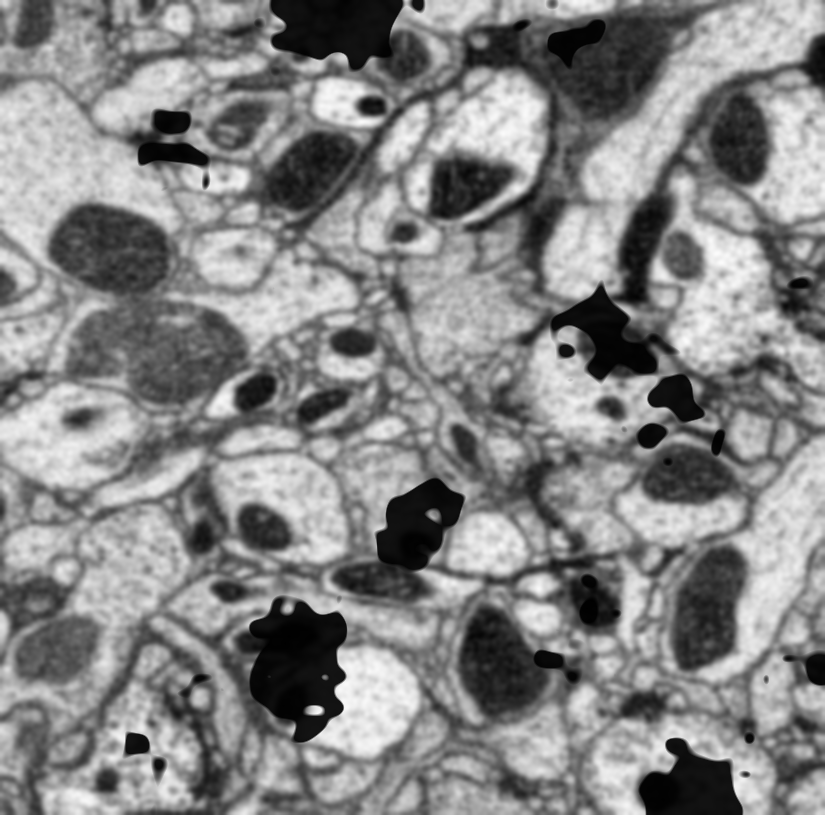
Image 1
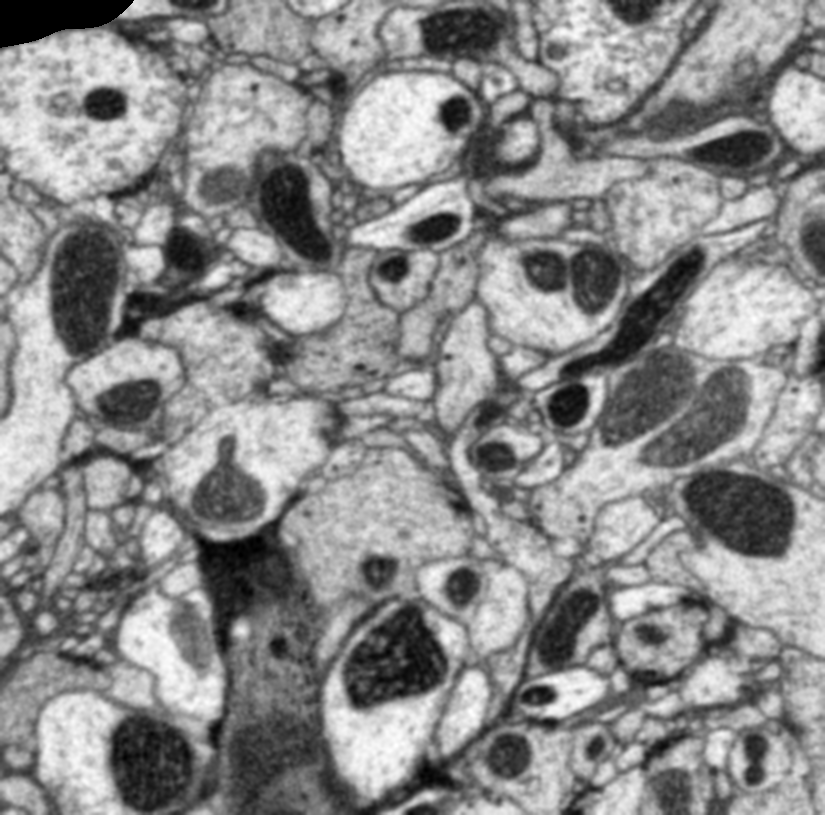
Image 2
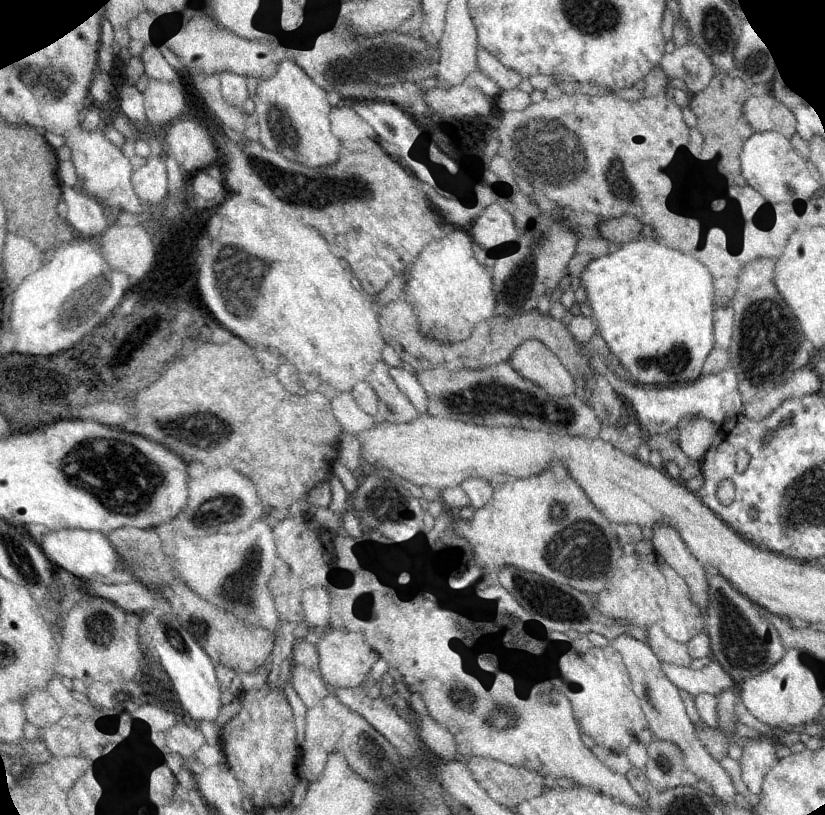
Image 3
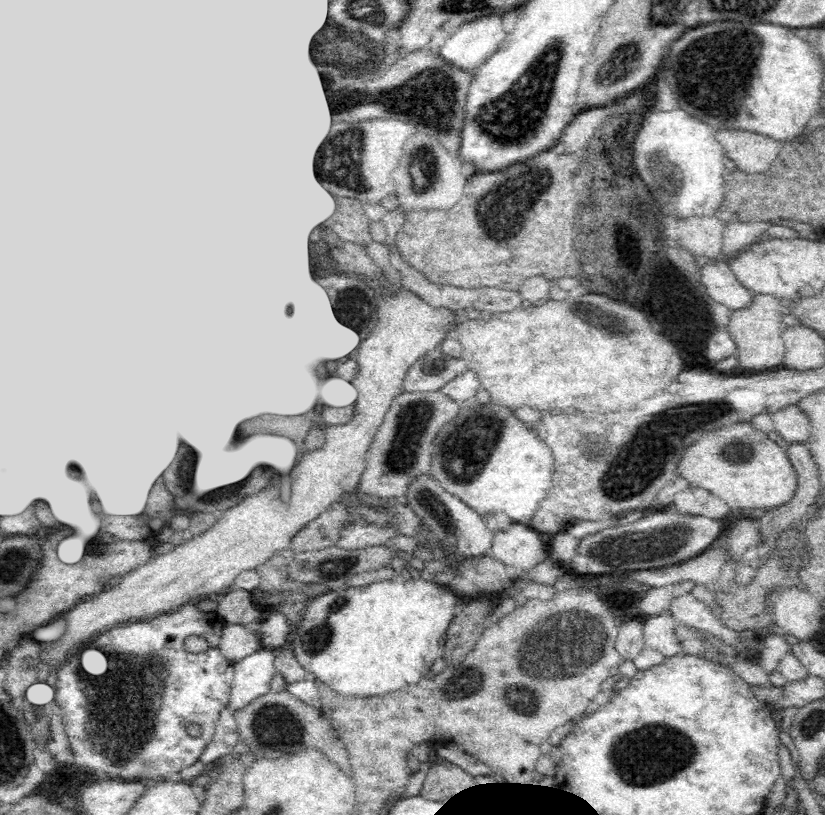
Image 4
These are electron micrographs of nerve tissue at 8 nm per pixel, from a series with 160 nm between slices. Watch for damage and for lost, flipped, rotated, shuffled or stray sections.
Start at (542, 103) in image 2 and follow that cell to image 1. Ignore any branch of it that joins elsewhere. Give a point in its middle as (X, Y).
(209, 603)

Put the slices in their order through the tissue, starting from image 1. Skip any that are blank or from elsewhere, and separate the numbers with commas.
1, 2, 3, 4

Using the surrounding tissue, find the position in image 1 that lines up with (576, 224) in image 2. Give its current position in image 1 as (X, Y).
(217, 544)

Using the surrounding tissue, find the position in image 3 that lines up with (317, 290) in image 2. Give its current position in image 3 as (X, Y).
(491, 281)

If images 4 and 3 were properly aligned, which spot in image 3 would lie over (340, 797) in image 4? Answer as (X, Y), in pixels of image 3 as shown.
(785, 251)

